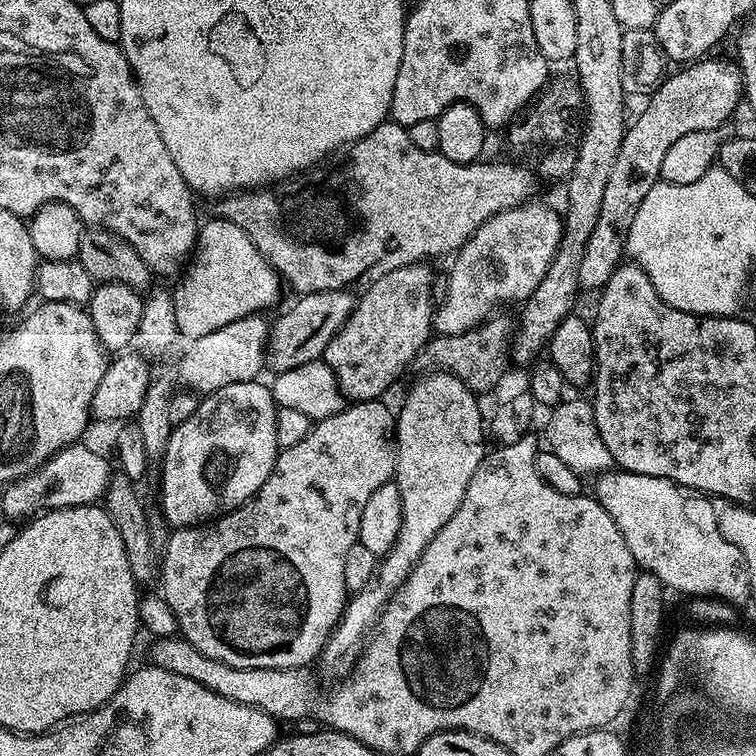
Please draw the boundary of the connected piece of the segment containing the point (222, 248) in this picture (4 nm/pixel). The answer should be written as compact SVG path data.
M221 216L199 227L189 270L182 284L171 291L177 333L188 340L213 333L238 318L266 312L282 289L275 268L266 263L246 232Z

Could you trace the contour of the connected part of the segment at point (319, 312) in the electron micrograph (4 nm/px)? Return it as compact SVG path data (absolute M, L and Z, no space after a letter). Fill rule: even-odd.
M322 290L321 292L305 292L289 312L284 312L275 321L271 321L268 330L268 346L266 364L273 373L294 370L294 366L306 366L306 362L314 362L323 357L326 346L342 330L342 326L350 318L354 307L354 296L351 291Z

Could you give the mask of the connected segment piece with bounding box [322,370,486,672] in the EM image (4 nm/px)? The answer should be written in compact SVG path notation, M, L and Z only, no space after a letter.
M432 370L429 376L424 376L408 392L400 412L396 416L396 434L394 447L396 450L396 475L394 482L398 486L398 494L402 494L402 530L398 530L398 538L394 546L379 561L375 577L362 591L355 593L344 606L344 613L336 624L335 630L324 643L322 661L328 672L336 672L344 663L347 665L359 653L367 635L376 626L380 613L384 611L388 601L399 592L412 567L418 562L422 550L438 534L458 510L462 502L462 494L466 494L466 486L470 486L470 478L474 478L474 470L484 461L486 447L486 420L480 417L480 404L477 393L466 387L459 376L447 370Z

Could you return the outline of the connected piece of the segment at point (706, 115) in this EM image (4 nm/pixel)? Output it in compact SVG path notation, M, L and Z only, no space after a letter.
M701 58L689 63L681 72L673 71L664 79L662 86L647 97L648 105L636 116L636 121L629 123L624 129L622 146L618 146L618 158L614 158L614 166L610 170L610 178L606 178L606 191L602 193L602 206L598 210L598 222L590 234L584 247L582 266L578 266L578 282L585 293L599 293L610 282L610 274L619 268L625 257L624 247L626 238L630 234L630 226L634 223L634 214L638 214L638 206L642 206L642 198L654 190L654 186L661 183L663 158L666 150L673 146L678 138L694 131L714 131L729 123L735 114L736 107L742 104L744 95L744 77L740 75L739 63L728 60L712 60Z

